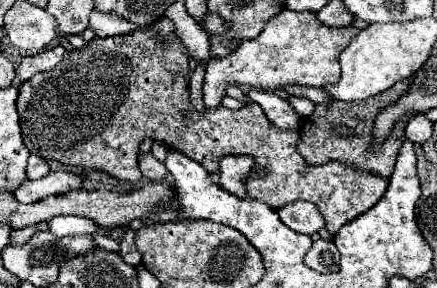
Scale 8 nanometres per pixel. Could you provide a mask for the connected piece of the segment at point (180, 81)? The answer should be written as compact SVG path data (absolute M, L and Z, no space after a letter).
M162 17L158 23L154 23L150 31L116 35L110 39L92 39L82 49L66 51L62 63L58 63L54 71L38 73L20 85L16 107L24 143L34 155L40 155L44 159L56 159L64 165L100 169L112 177L126 181L138 181L142 177L138 173L138 145L144 141L144 137L152 137L170 149L184 153L186 157L198 161L208 173L216 173L220 159L226 155L250 155L256 159L256 167L264 171L264 175L254 175L250 179L252 199L262 201L272 209L280 209L292 201L310 201L326 219L326 229L332 235L336 235L342 225L370 211L384 195L388 181L382 177L354 171L338 161L330 161L320 167L308 165L296 151L300 133L276 129L256 103L248 103L250 111L230 111L226 107L218 107L214 111L206 109L206 113L198 113L190 105L186 75L188 55L180 39L174 35L174 23L168 17Z

